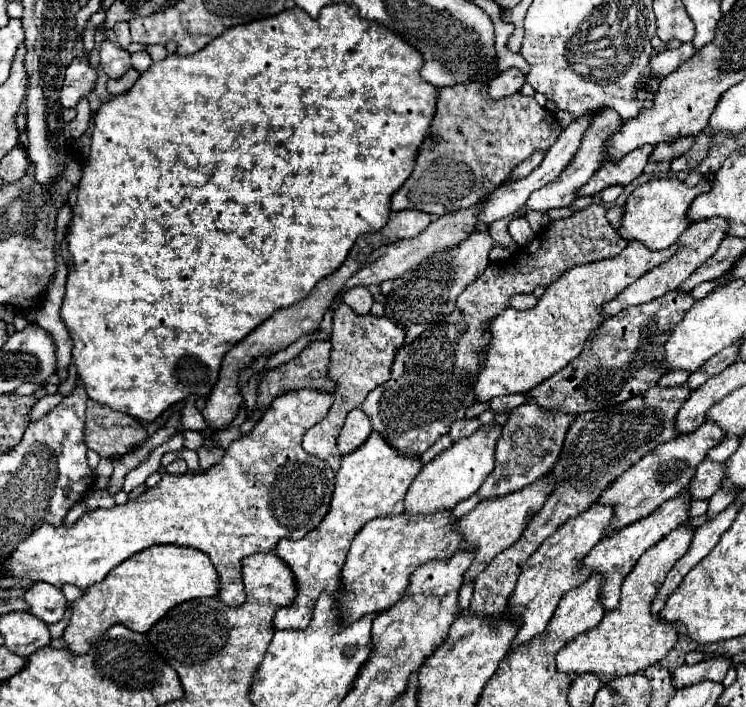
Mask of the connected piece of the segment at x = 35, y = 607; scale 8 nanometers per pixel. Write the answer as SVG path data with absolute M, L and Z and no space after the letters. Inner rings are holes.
M44 581L32 583L24 593L24 601L28 603L28 611L48 625L58 623L66 613L66 599L62 591Z

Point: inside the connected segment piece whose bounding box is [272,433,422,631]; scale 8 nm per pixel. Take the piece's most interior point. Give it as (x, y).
(372, 482)

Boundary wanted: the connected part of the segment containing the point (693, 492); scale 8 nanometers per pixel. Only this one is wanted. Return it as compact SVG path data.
M704 459L696 467L696 473L690 485L686 487L686 493L692 499L710 499L716 493L716 487L720 487L720 463Z

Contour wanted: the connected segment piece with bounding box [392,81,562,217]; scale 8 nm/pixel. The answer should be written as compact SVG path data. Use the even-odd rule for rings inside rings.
M458 83L454 87L440 89L440 97L436 103L436 115L432 121L432 131L440 135L440 143L432 151L420 151L414 171L408 181L392 195L392 211L402 209L418 209L430 215L446 215L456 207L470 207L484 195L484 191L492 191L500 187L510 173L536 149L548 151L556 137L560 135L562 127L558 125L556 117L540 107L534 97L524 97L520 93L504 97L504 99L490 99L486 93L486 83Z

